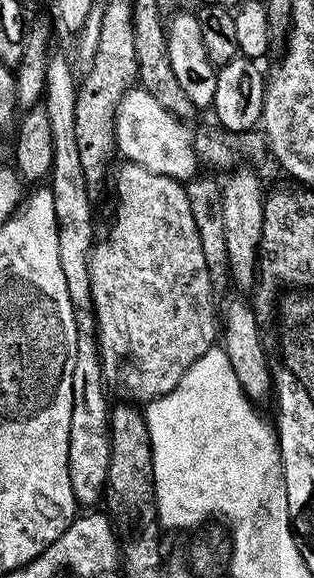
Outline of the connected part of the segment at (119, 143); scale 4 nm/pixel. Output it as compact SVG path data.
M133 86L124 93L123 99L114 106L114 146L132 164L139 165L152 174L180 176L179 149L185 148L191 137L191 127L180 121L171 112L161 107L157 99L140 86Z

